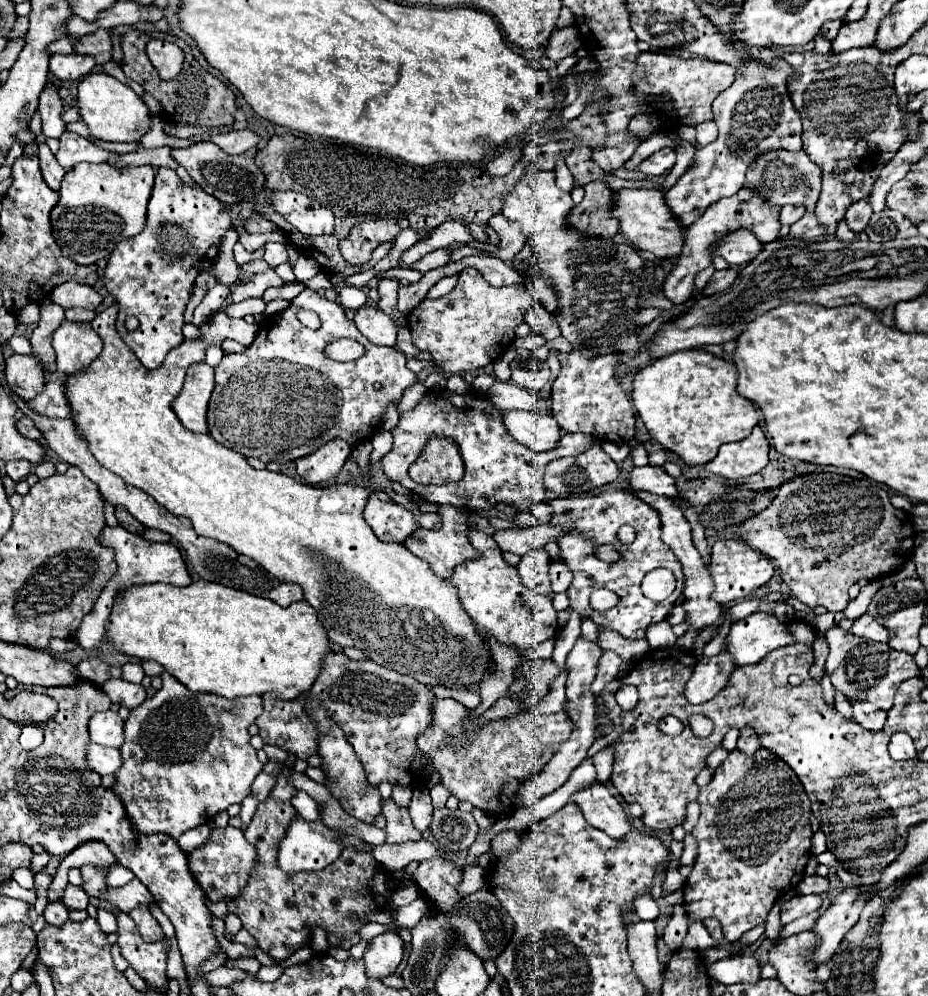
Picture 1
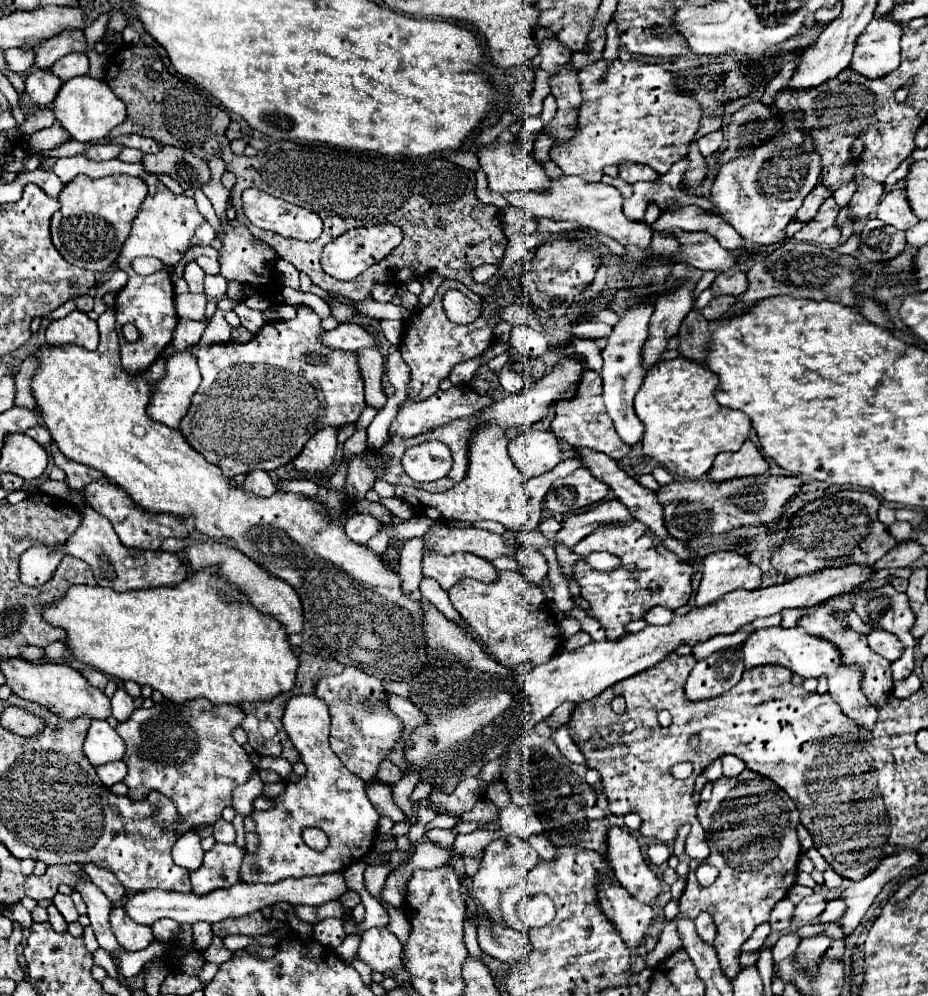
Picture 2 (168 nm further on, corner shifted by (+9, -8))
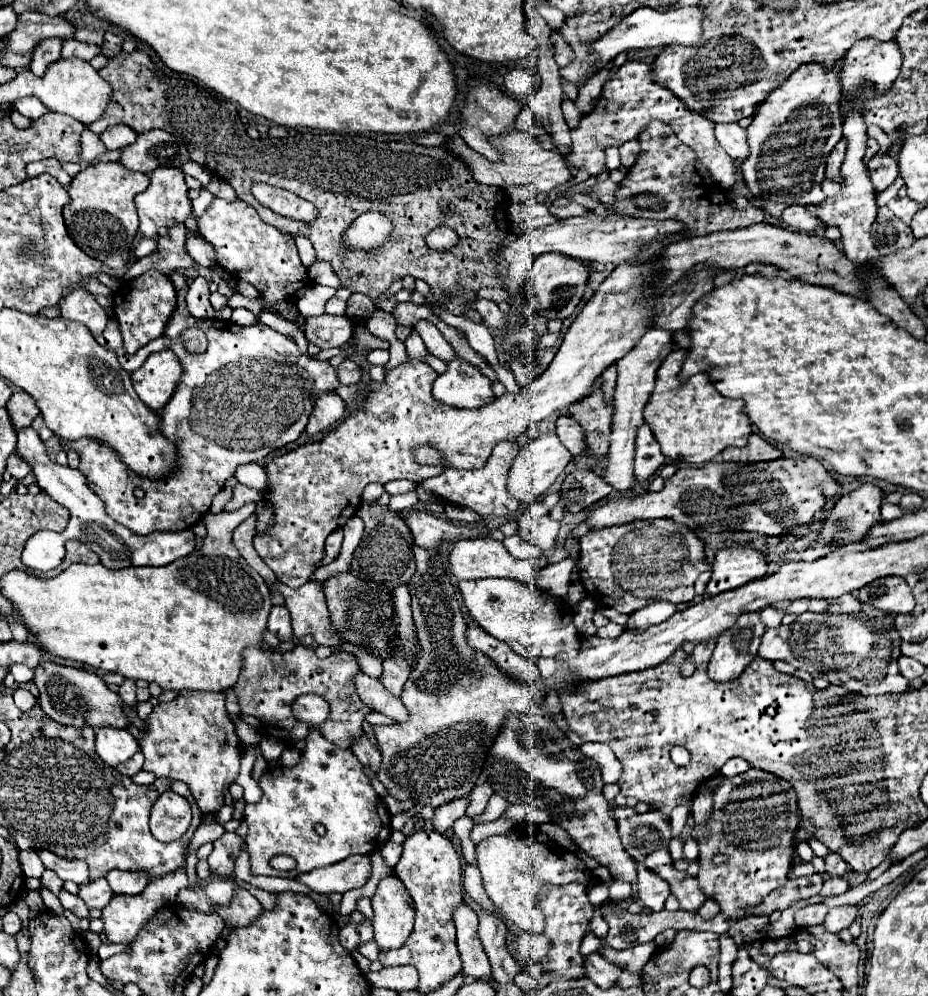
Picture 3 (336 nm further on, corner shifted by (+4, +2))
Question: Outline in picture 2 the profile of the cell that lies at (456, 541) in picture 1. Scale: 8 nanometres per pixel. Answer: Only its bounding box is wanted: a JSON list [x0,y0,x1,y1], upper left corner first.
[423,551,499,591]

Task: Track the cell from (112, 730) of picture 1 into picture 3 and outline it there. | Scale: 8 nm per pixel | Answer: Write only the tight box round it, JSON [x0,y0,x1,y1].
[96,727,138,767]

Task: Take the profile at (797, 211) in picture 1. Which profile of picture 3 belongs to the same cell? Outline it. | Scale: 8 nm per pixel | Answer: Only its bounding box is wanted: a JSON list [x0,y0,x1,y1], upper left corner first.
[826,137,846,183]

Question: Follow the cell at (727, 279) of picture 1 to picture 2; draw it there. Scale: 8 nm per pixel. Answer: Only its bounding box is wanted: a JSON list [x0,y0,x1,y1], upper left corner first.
[711,269,749,295]

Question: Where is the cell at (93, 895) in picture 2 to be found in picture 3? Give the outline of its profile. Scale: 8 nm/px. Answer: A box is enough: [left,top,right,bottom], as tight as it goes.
[38,849,90,885]

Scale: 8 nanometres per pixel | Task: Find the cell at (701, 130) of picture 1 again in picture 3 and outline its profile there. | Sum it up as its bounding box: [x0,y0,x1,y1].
[714,123,746,159]

